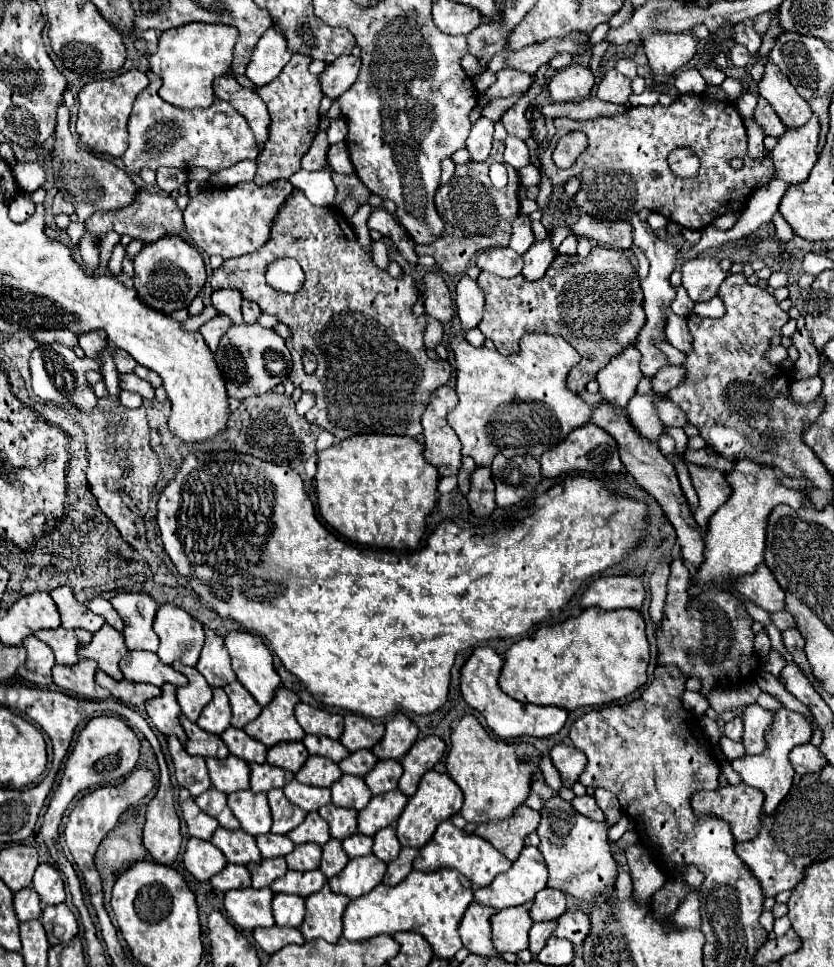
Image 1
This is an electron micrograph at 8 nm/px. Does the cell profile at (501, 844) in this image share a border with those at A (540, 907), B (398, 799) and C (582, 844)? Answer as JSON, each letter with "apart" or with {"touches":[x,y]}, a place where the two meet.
{"A":"apart","B":"apart","C":{"touches":[539,820]}}

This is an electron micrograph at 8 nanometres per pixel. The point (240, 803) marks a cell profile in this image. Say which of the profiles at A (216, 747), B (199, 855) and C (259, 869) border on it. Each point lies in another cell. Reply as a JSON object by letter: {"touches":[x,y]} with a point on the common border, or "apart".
{"A":"apart","B":"apart","C":"apart"}

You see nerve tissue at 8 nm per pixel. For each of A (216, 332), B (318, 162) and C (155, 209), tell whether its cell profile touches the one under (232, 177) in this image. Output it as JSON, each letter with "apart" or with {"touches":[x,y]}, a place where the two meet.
{"A":"apart","B":"apart","C":"apart"}

